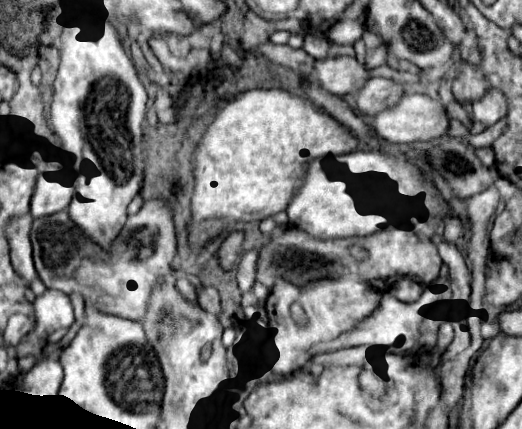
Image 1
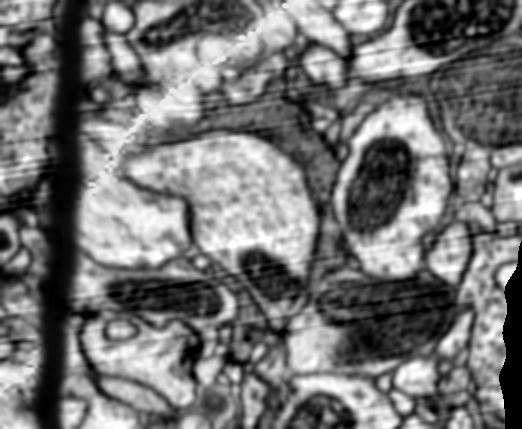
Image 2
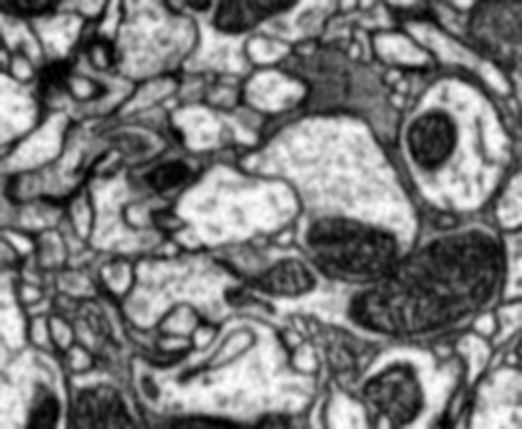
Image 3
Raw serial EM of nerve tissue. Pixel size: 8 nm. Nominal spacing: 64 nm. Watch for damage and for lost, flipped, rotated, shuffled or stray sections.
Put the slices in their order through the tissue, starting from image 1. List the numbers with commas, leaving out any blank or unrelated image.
1, 2, 3

